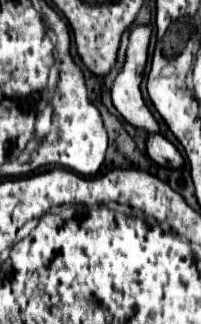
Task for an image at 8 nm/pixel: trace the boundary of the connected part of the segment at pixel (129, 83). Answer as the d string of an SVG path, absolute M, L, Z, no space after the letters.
M133 26L129 30L129 44L127 44L127 52L125 52L125 64L119 70L119 74L115 76L113 84L111 84L111 98L113 98L113 106L117 108L117 112L133 126L143 128L145 132L159 132L159 126L153 118L153 114L149 112L149 108L143 102L139 84L143 80L143 70L145 70L145 62L147 62L147 50L149 50L149 38L151 38L151 28L149 26Z

